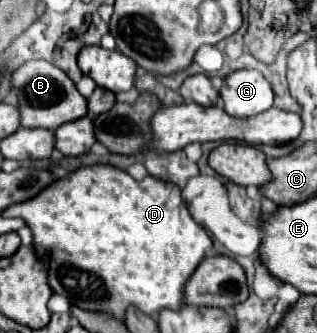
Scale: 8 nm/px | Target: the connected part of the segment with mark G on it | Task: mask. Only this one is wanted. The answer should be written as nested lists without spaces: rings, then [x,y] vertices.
[[[251,69],[233,71],[221,87],[223,109],[233,117],[253,117],[273,107],[273,89],[269,81]]]

